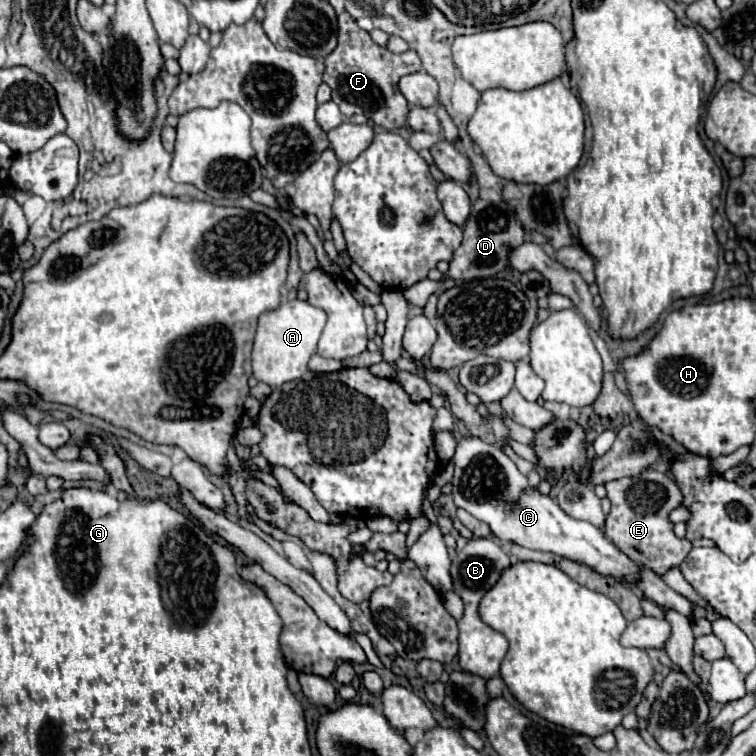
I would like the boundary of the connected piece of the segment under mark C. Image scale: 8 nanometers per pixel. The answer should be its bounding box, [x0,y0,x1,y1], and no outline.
[452,437,642,585]

